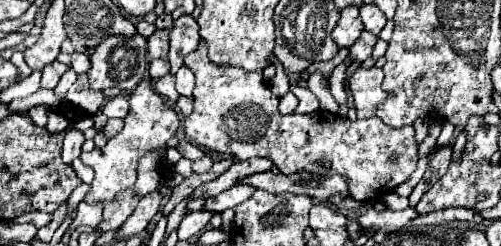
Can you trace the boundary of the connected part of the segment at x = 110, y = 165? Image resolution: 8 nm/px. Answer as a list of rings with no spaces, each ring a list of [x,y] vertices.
[[[140,83],[132,93],[130,93],[130,111],[124,119],[124,129],[108,139],[108,143],[102,149],[94,149],[90,153],[82,153],[80,159],[94,169],[94,181],[90,183],[90,193],[86,195],[86,203],[102,203],[106,205],[108,201],[114,201],[114,195],[120,191],[126,191],[134,185],[136,181],[136,167],[138,161],[142,159],[142,153],[158,151],[162,153],[162,159],[166,159],[166,149],[168,149],[168,139],[176,135],[180,127],[178,113],[174,107],[170,107],[154,89],[150,83]]]

